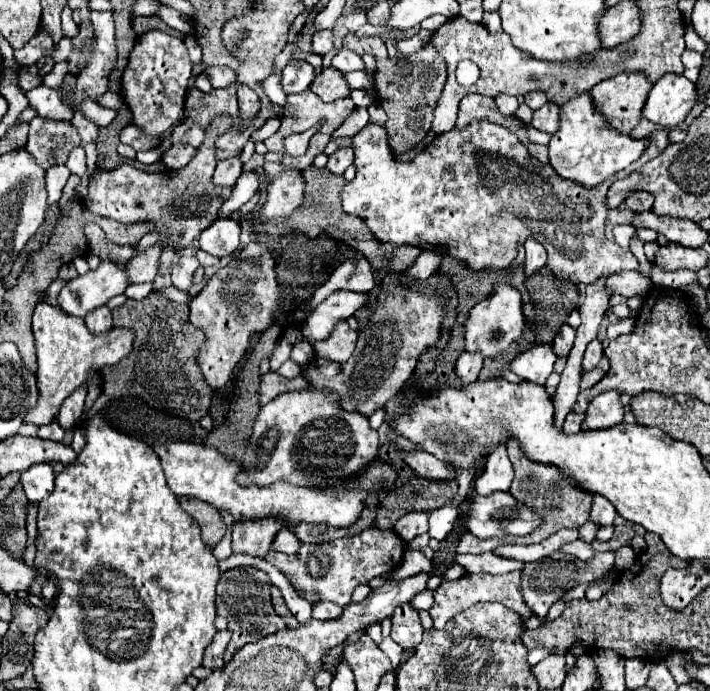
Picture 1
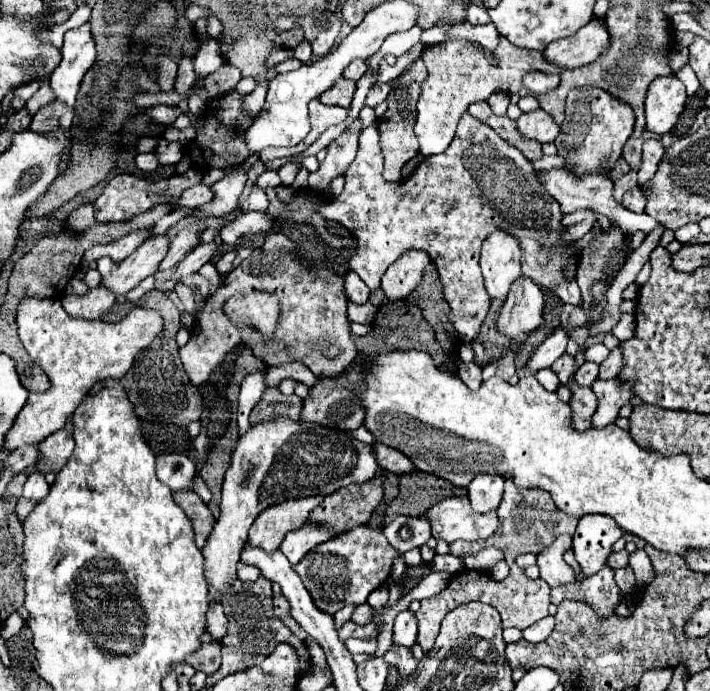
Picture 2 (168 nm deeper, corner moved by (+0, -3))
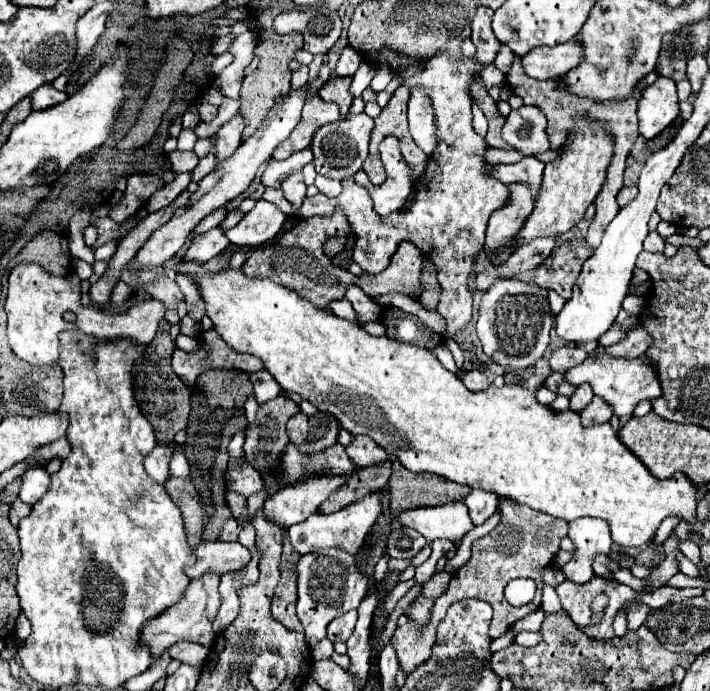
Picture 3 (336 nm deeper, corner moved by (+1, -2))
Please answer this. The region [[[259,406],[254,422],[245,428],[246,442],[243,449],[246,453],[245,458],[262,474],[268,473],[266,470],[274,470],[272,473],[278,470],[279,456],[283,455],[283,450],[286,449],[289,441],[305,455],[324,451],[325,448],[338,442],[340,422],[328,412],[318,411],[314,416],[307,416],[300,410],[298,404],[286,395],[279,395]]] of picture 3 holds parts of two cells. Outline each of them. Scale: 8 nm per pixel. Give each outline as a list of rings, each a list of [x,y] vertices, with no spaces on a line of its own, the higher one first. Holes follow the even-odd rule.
[[[279,395],[277,398],[267,400],[259,404],[258,412],[254,422],[245,428],[246,442],[244,442],[245,458],[253,467],[261,471],[262,474],[268,473],[266,470],[278,470],[279,456],[283,455],[283,450],[289,443],[287,434],[287,423],[295,414],[301,412],[300,407],[294,400],[286,395]]]
[[[322,411],[316,412],[314,416],[298,412],[287,423],[289,441],[305,455],[324,451],[337,444],[340,429],[337,418]]]

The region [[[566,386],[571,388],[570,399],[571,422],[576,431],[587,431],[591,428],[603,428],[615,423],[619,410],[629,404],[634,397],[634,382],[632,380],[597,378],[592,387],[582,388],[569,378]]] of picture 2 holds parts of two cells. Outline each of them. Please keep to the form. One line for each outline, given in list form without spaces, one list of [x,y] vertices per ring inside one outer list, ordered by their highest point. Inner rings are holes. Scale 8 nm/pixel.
[[[574,376],[569,378],[566,386],[571,388],[570,399],[572,416],[571,422],[576,431],[587,431],[593,428],[592,417],[597,410],[598,400],[591,388],[582,388],[574,381]]]
[[[618,377],[606,380],[597,378],[590,388],[598,400],[597,410],[592,417],[595,428],[603,428],[610,423],[615,423],[619,410],[629,404],[635,395],[634,382],[618,379]]]

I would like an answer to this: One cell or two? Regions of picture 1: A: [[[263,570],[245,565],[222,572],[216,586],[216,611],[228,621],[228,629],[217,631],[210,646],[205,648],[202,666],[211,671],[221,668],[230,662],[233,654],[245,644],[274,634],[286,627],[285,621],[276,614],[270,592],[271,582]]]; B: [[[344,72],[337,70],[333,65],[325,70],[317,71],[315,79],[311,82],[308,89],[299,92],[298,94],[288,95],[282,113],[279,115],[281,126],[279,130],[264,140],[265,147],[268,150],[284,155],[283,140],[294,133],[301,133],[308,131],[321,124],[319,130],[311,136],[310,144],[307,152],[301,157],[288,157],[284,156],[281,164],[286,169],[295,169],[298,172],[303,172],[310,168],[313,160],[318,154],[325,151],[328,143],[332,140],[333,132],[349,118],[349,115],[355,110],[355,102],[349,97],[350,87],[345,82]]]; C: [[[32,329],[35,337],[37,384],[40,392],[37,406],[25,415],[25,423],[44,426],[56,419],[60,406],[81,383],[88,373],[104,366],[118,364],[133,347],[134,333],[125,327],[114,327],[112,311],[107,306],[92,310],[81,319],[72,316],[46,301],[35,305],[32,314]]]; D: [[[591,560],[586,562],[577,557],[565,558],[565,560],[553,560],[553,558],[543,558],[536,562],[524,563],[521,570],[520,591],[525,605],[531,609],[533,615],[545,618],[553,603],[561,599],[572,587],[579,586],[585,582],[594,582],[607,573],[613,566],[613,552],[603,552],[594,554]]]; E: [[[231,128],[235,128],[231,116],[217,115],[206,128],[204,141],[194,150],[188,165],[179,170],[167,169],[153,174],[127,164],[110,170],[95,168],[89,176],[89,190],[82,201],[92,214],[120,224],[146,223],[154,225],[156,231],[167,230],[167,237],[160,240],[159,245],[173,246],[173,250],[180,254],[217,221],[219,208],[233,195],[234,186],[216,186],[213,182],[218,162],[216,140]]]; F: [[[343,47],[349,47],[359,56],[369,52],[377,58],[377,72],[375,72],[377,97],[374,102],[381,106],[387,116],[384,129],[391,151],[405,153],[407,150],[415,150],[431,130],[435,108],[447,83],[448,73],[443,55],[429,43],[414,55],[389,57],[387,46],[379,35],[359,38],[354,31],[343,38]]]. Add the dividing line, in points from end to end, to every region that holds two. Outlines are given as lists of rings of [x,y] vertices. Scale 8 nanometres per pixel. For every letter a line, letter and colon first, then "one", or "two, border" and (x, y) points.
A: two, border (228, 628), (231, 634), (222, 655), (224, 662)
B: two, border (307, 89), (321, 100), (328, 102), (348, 97)
C: two, border (84, 319), (83, 321), (86, 326), (96, 334), (113, 328)
D: one
E: one
F: one

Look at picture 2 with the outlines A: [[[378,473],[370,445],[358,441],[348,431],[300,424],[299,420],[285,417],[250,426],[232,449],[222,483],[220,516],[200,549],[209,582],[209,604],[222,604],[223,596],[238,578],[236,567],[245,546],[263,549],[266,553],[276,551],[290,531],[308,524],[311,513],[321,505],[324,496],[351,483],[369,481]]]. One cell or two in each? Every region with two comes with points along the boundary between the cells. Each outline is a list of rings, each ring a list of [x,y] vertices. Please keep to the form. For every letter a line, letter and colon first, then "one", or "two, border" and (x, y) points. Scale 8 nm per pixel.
A: two, border (324, 495), (314, 494), (290, 498), (265, 508), (250, 524), (247, 531), (246, 545)

